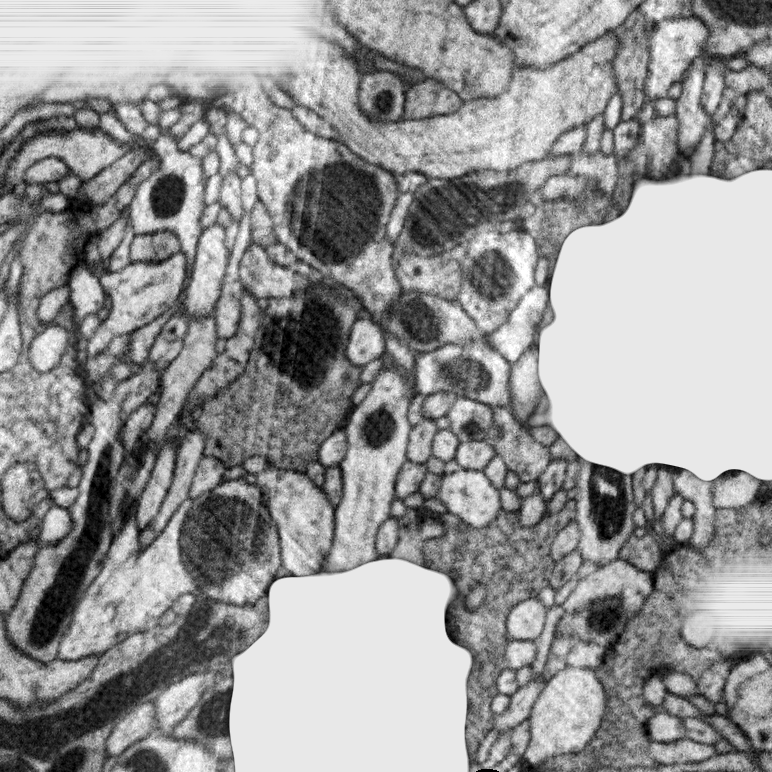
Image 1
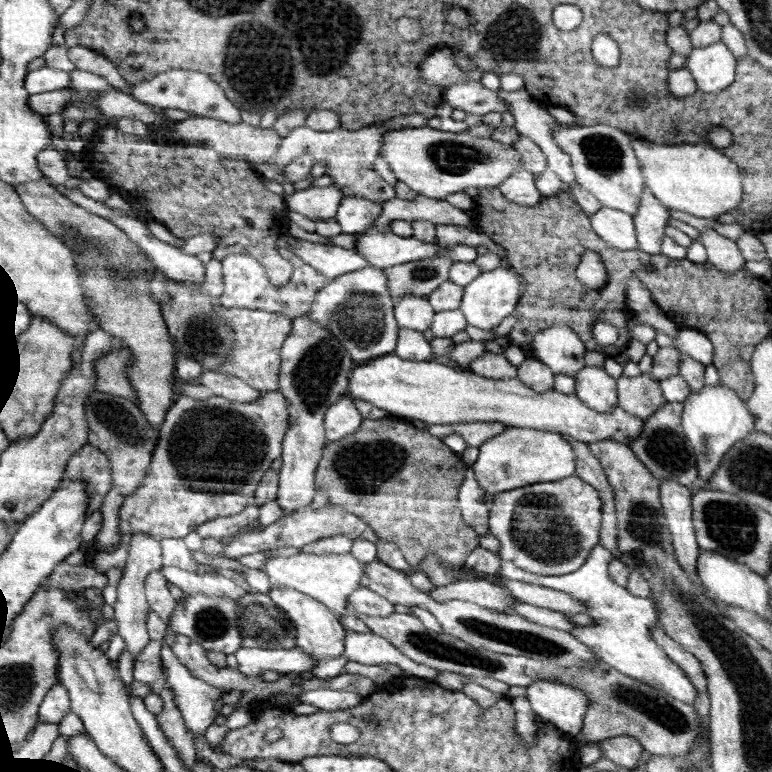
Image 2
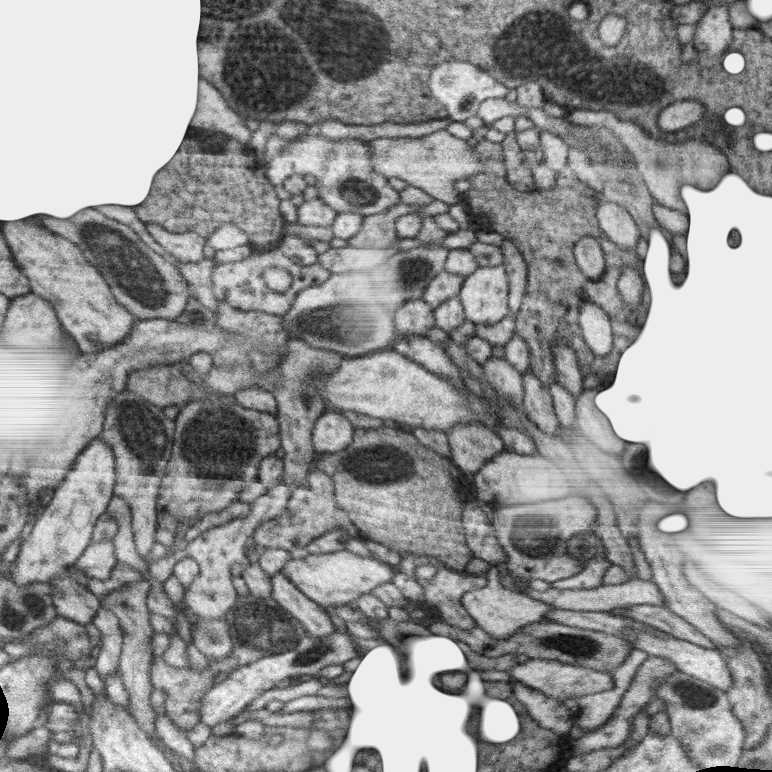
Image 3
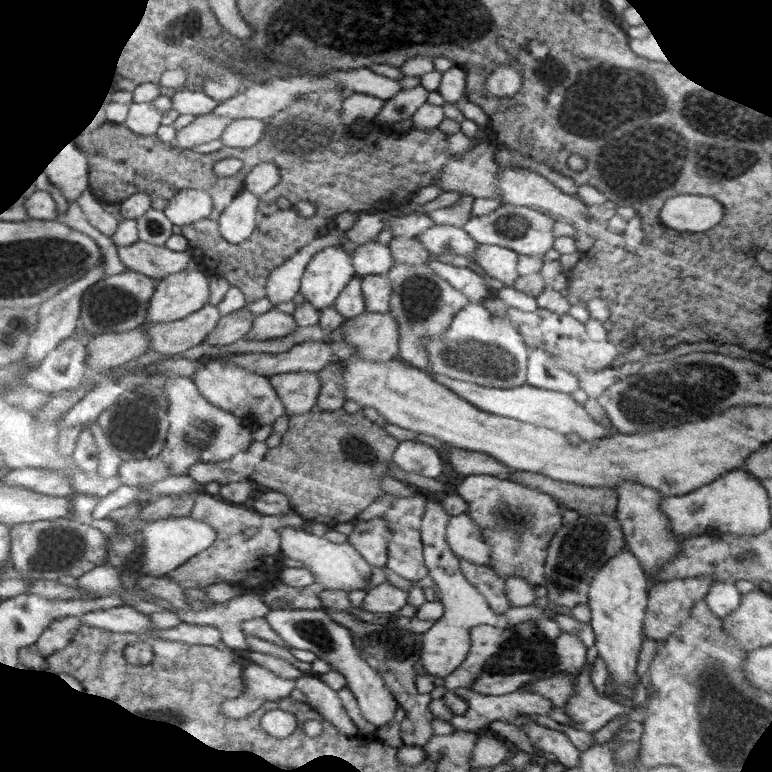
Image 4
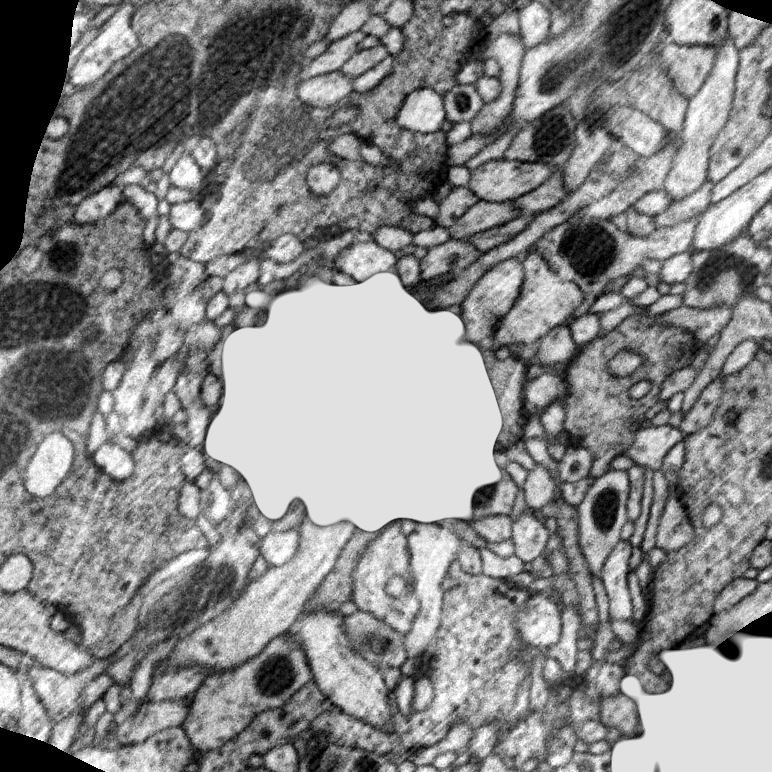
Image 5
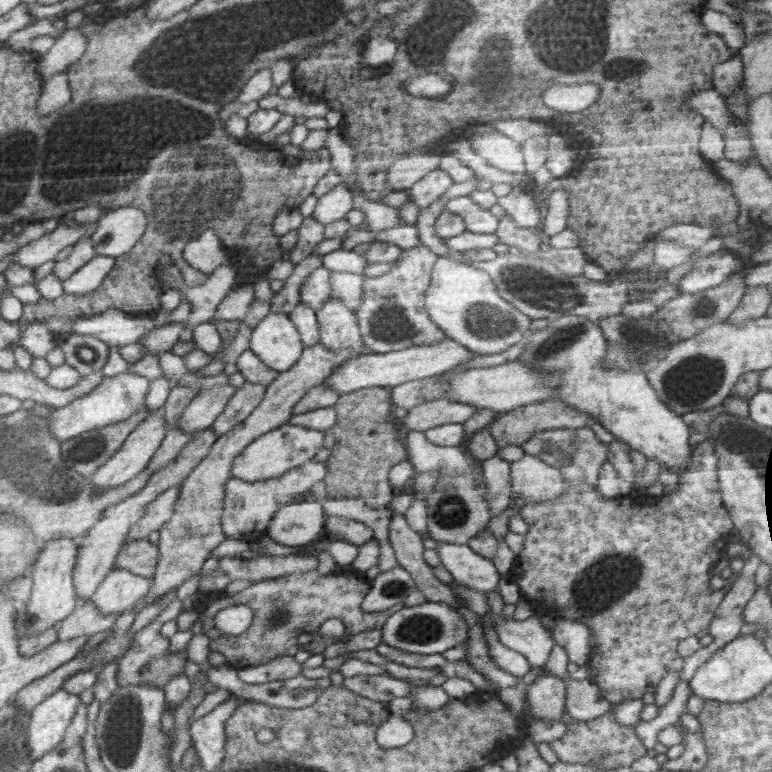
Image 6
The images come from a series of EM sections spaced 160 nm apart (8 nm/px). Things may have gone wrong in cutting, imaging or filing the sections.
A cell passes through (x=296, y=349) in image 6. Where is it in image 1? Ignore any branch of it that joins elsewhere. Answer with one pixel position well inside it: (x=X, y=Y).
(x=469, y=496)

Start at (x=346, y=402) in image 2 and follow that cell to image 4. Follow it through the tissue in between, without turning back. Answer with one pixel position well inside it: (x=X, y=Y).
(x=419, y=460)

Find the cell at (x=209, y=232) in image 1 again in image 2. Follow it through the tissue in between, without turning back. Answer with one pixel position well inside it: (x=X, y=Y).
(x=330, y=579)

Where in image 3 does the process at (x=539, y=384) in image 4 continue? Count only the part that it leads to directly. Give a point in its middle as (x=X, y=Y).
(x=199, y=276)

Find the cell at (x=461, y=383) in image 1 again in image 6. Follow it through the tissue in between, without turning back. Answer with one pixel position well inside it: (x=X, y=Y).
(x=460, y=299)

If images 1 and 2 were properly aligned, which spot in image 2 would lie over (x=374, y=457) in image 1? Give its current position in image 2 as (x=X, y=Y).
(x=458, y=393)

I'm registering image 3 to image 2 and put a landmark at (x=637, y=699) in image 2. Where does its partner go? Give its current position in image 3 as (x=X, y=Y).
(x=649, y=676)

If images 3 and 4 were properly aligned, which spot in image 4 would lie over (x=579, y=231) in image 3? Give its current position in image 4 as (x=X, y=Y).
(x=282, y=166)

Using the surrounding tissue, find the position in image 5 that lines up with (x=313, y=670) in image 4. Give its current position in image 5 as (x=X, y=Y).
(x=634, y=550)

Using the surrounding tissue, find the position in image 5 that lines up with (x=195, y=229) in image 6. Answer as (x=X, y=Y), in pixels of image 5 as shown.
(x=303, y=154)

